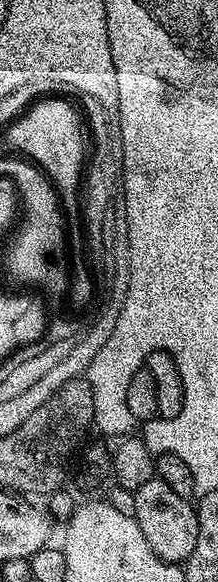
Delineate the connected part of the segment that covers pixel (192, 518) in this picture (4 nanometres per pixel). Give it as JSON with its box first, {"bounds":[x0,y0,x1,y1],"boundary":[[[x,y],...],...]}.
{"bounds":[133,478,199,565],"boundary":[[[154,478],[143,482],[133,492],[133,517],[137,519],[139,530],[143,530],[143,538],[147,538],[147,546],[159,554],[168,564],[184,565],[189,555],[199,542],[199,522],[197,509],[190,501],[179,498],[167,482]]]}

